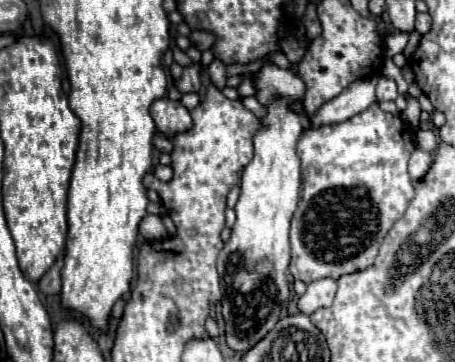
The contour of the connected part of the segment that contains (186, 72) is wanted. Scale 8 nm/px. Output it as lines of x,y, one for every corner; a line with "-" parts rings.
197,63
183,69
183,75
177,81
177,89
181,93
199,93
199,89
201,89
201,67

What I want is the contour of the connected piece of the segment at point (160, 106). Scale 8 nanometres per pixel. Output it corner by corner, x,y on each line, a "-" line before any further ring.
167,97
157,99
151,105
151,117
157,123
157,131
167,137
175,137
177,133
187,131
191,127
191,115
181,105
181,101
171,101

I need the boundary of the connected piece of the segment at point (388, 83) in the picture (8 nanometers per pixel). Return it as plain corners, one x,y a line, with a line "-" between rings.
379,75
379,83
377,83
377,101
395,101
397,99
397,83
393,79
387,79
383,75

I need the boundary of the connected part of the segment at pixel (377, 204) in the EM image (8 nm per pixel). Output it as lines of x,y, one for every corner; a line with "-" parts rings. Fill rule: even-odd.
371,105
363,113
353,115
345,123
307,127
297,141
297,157
301,159
303,191
299,207
291,221
291,275
303,283
323,277
339,279
341,275
363,271
373,265
379,247
397,219
405,213
415,195
413,181
407,173
407,161
415,151
411,127
399,117
385,113
379,105

